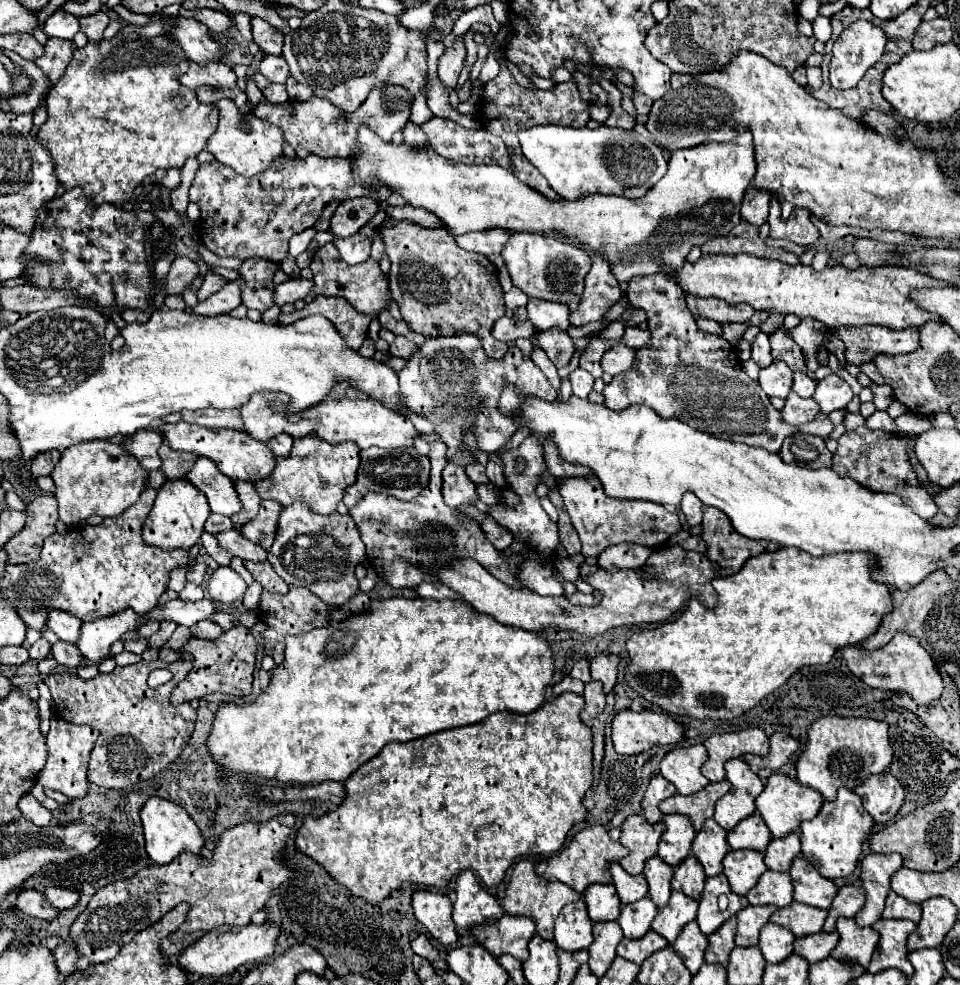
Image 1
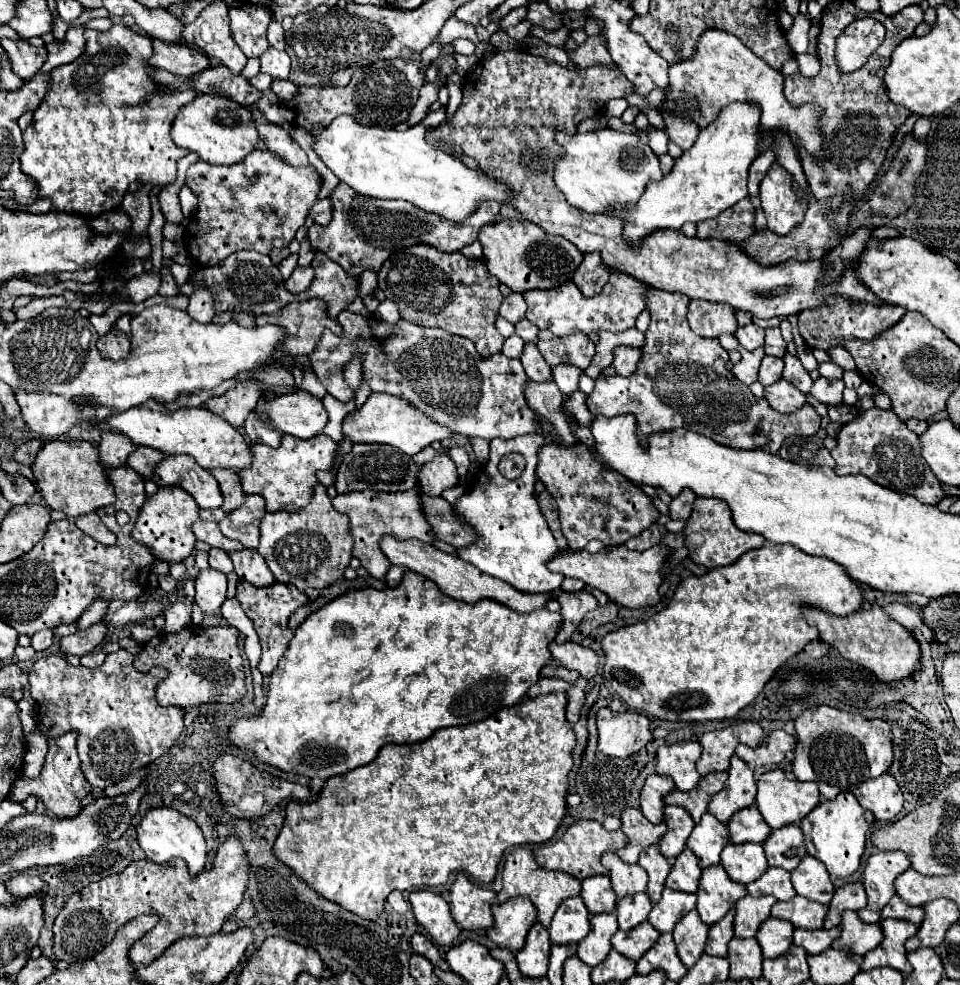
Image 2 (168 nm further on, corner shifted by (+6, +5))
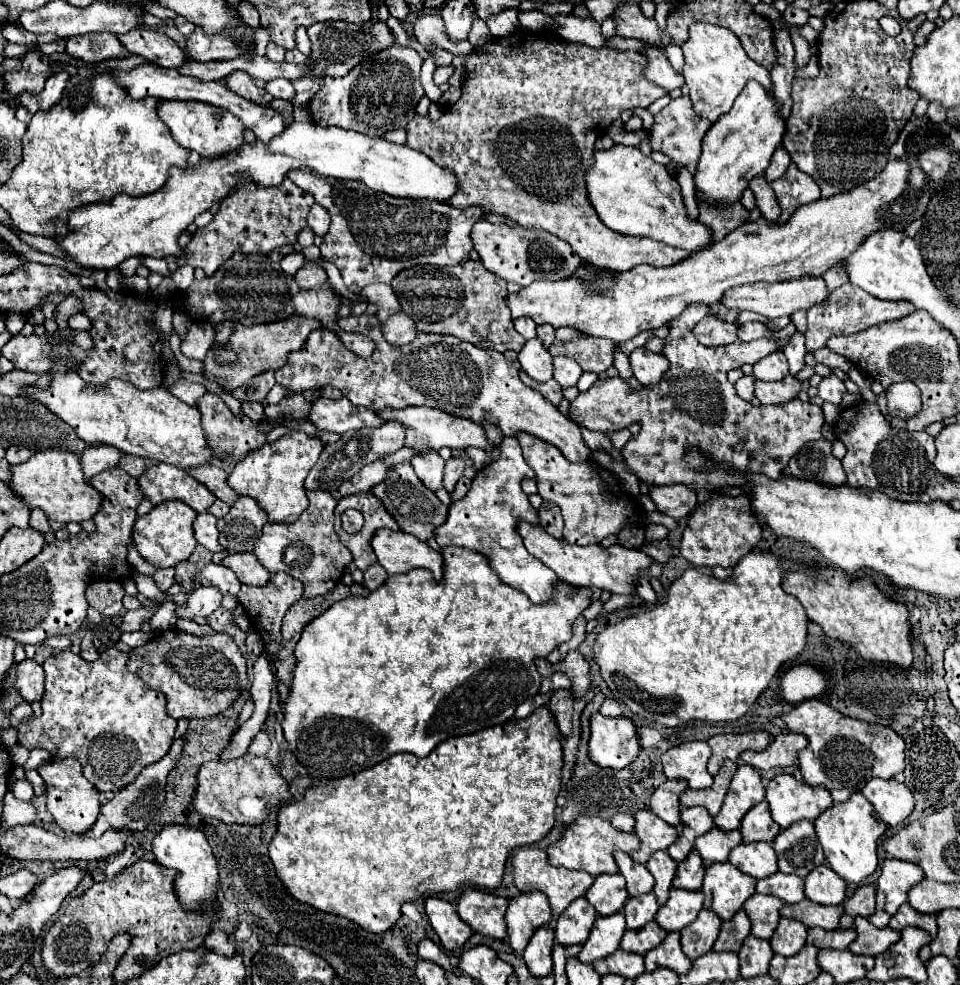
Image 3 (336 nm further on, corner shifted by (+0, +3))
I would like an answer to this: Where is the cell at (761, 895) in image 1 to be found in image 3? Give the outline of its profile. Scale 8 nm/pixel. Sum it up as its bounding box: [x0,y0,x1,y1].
[756,871,806,903]

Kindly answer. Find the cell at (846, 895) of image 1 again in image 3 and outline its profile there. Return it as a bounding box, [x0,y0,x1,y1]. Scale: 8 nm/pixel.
[840,885,876,929]

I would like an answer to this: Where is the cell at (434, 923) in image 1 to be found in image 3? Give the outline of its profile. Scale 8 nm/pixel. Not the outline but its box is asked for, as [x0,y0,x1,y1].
[426,897,472,951]

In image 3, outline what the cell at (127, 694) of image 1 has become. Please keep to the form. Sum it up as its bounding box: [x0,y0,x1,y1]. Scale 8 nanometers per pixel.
[10,645,176,793]

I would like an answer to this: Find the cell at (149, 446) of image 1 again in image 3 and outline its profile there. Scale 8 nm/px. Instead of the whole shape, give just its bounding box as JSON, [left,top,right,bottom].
[80,445,122,479]

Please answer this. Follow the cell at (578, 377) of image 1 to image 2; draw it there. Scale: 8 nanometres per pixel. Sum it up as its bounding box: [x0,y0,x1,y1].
[552,365,582,395]

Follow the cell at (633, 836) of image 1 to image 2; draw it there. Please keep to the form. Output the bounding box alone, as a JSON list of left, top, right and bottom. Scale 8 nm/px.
[616,809,666,863]

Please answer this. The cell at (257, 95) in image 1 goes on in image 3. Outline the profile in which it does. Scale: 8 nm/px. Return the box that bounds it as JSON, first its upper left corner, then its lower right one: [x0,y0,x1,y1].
[254,27,270,55]

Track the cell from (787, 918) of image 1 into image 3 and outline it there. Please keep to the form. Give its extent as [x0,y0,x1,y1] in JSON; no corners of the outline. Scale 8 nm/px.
[780,899,844,929]

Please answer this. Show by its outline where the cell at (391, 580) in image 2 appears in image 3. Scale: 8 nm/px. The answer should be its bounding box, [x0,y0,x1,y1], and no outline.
[362,563,388,591]

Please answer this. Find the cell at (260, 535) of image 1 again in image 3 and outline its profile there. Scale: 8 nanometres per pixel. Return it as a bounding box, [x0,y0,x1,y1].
[216,497,266,553]

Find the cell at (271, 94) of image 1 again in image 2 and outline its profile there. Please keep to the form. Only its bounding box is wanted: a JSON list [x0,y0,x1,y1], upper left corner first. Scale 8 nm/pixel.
[272,81,298,101]

